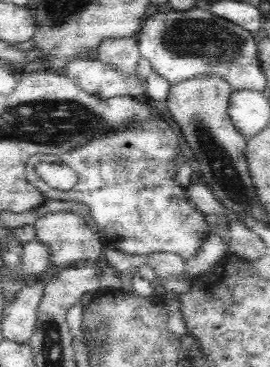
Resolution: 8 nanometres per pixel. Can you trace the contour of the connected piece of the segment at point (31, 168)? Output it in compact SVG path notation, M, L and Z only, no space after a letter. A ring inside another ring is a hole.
M153 111L152 115L154 120L148 128L128 128L118 134L106 134L62 154L35 155L28 160L25 176L50 200L86 203L92 220L105 236L106 245L128 255L174 252L188 261L210 232L205 215L190 204L176 181L173 159L178 148L177 136L163 112ZM40 162L66 164L76 172L76 185L70 191L50 188L36 173Z

